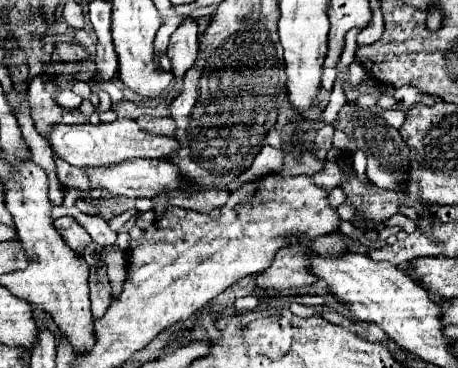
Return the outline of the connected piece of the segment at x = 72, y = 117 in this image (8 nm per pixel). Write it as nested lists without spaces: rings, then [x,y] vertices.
[[[37,75],[31,79],[27,97],[31,103],[31,117],[35,121],[35,127],[41,135],[49,133],[49,127],[53,123],[83,123],[87,121],[85,115],[81,115],[77,109],[65,109],[55,103],[53,99],[55,85],[49,77]]]

